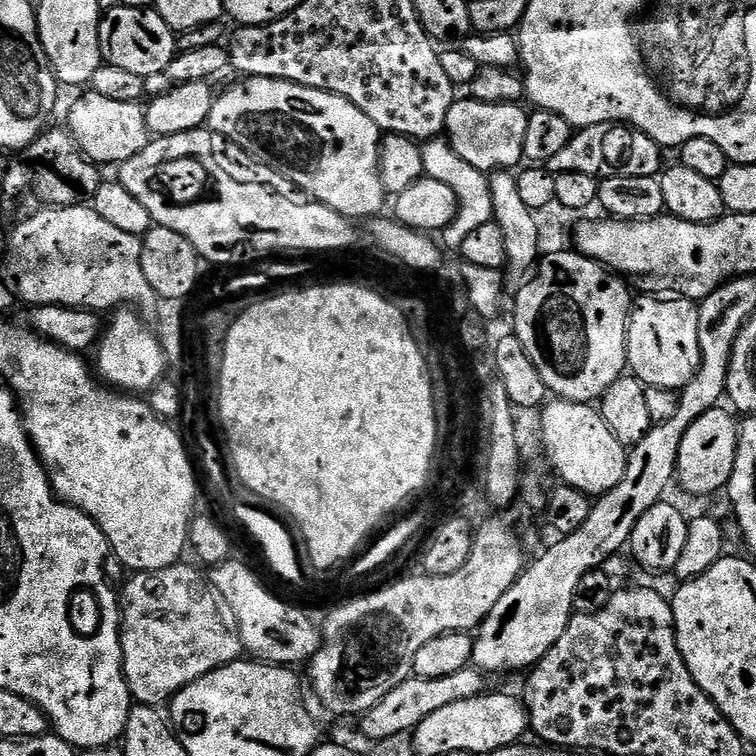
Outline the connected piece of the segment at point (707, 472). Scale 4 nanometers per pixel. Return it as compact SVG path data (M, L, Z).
M717 406L702 414L702 418L694 421L682 438L676 463L676 480L692 496L708 496L719 488L720 491L727 489L728 480L732 476L738 420L735 420L737 417L731 411L723 412L722 409L723 407Z

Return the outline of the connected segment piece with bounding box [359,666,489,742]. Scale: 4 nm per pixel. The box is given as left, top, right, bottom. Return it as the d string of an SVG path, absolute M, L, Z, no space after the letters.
M475 666L457 670L455 674L446 674L446 678L422 678L413 674L406 682L394 686L394 690L390 690L390 694L386 694L386 698L382 698L378 706L364 713L359 721L360 728L372 742L411 734L425 718L430 718L430 714L442 710L442 706L484 695L489 687L488 680L489 677Z

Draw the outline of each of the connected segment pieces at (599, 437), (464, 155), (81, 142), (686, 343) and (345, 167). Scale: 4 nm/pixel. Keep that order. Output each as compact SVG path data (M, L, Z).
M556 398L543 405L543 412L544 417L541 418L540 424L544 427L544 448L548 451L548 460L552 463L553 470L561 476L559 479L563 483L582 490L590 497L599 498L605 492L614 490L618 482L622 482L628 465L629 449L624 448L622 442L614 438L614 434L610 434L610 426L606 426L599 411L591 403L576 404L572 400Z
M471 98L457 99L450 106L446 118L446 139L458 158L470 162L470 166L474 166L479 172L491 174L515 169L524 160L528 121L528 112L520 107L519 103L491 104Z
M91 90L85 92L85 96L69 110L66 121L66 127L76 139L80 151L99 166L119 166L136 154L142 154L150 139L145 109L140 104L113 102L112 99Z
M644 294L628 314L628 368L649 388L684 388L700 369L697 301Z
M254 76L239 82L241 84L226 89L221 96L219 93L212 101L207 127L217 137L225 136L246 155L261 160L266 167L281 172L290 183L297 184L308 195L305 197L311 198L315 203L330 206L338 214L349 218L376 218L383 213L380 211L384 208L386 193L380 177L382 133L377 124L370 122L370 118L366 118L366 114L358 110L358 106L332 92L314 90L285 80Z

